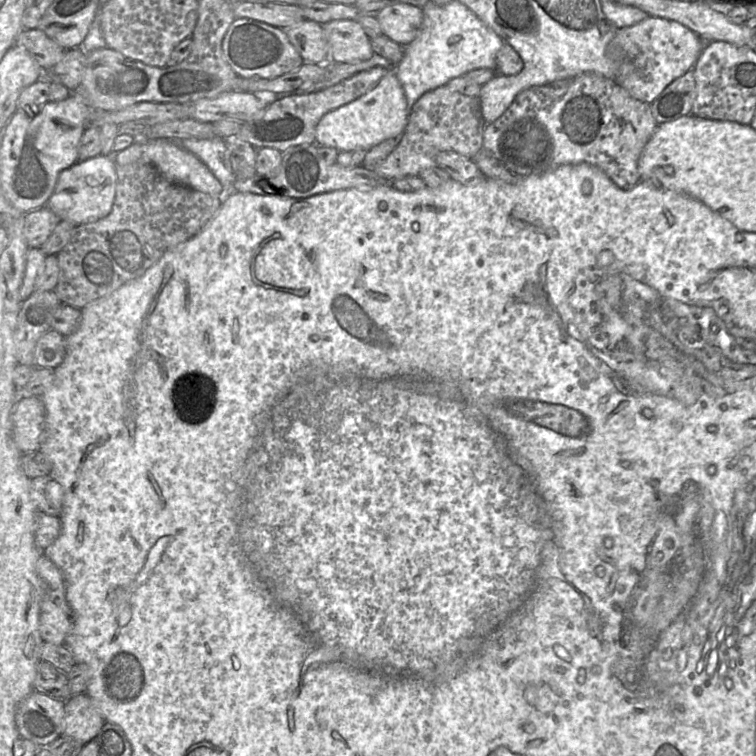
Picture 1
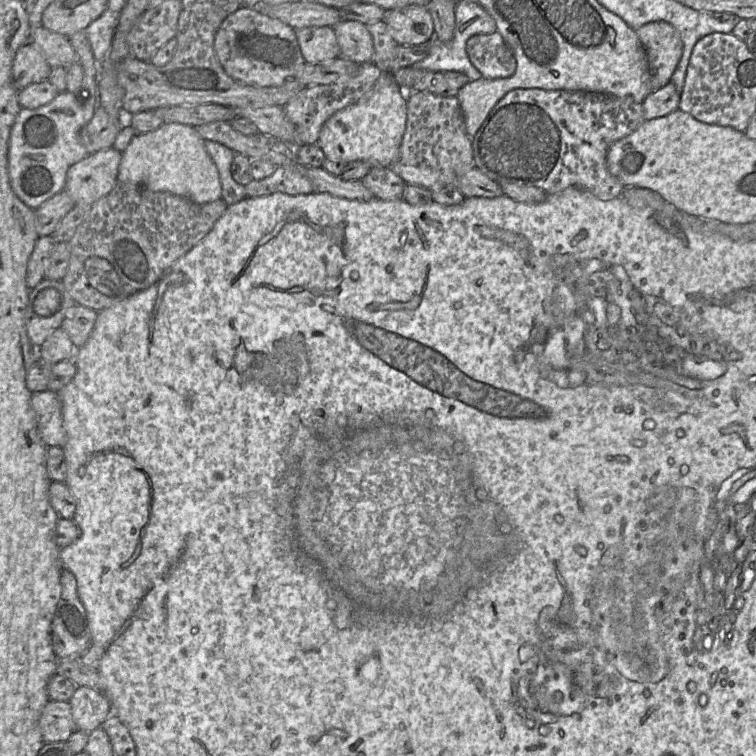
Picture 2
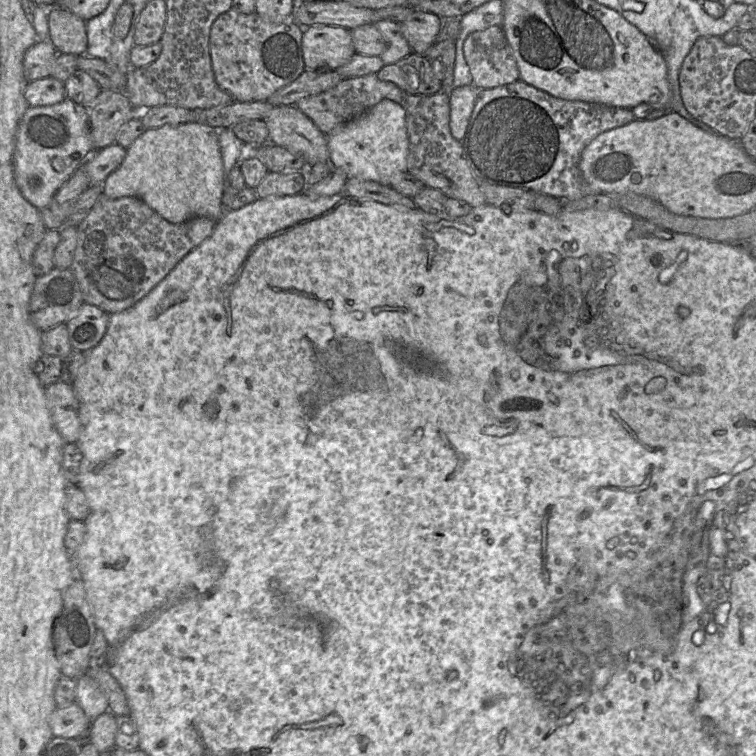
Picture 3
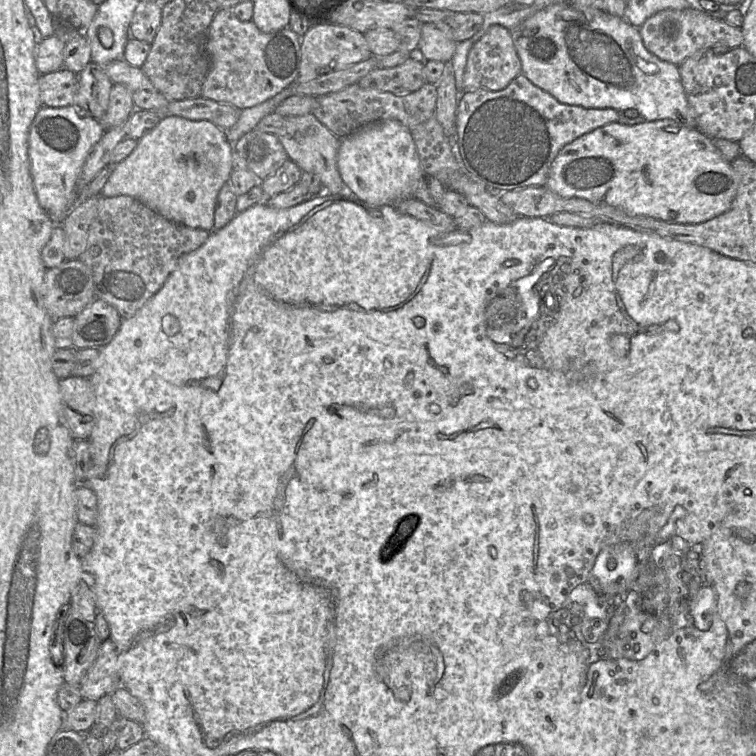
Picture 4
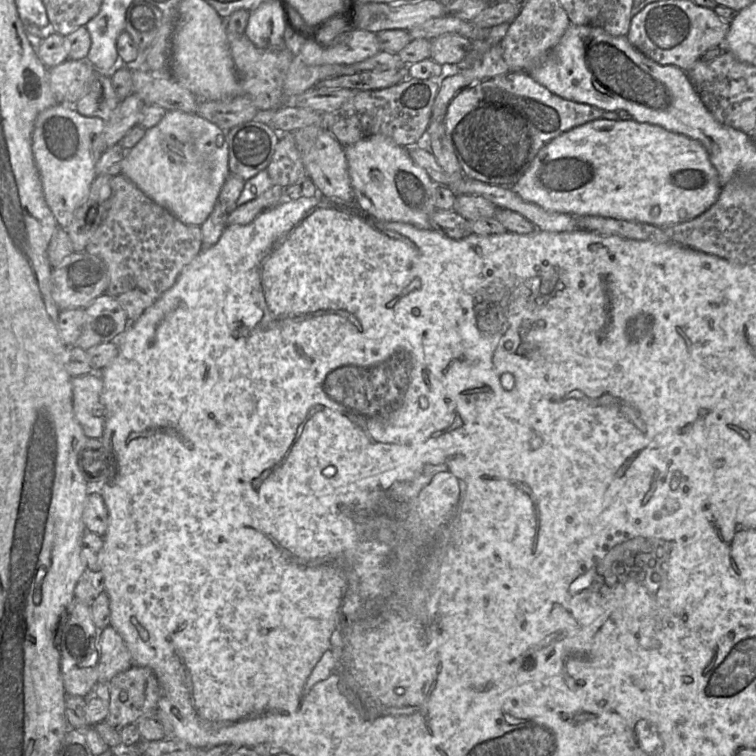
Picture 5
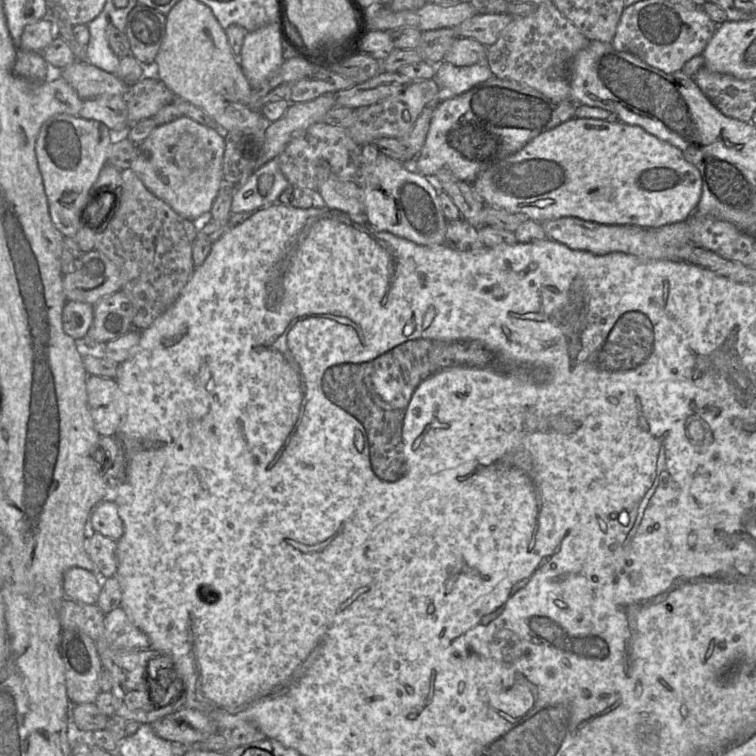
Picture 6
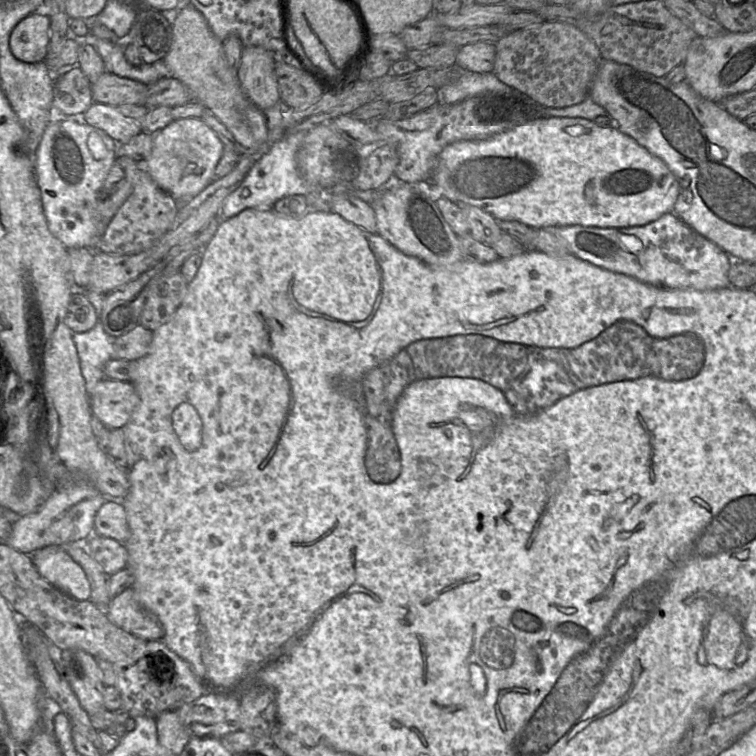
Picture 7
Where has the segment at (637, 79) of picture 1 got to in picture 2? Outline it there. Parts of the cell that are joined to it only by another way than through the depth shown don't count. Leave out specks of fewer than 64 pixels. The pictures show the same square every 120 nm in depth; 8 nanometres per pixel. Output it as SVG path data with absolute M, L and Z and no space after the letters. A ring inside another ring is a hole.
M665 21L646 23L635 32L646 52L651 92L656 91L670 82L682 56L680 34Z

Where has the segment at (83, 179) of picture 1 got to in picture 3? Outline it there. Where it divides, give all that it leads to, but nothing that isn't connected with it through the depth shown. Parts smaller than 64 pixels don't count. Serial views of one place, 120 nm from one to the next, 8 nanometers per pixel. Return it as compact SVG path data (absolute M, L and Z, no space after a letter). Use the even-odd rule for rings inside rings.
M116 142L99 151L94 151L83 163L84 170L90 180L90 186L103 186L108 175L123 162L126 151L127 149Z

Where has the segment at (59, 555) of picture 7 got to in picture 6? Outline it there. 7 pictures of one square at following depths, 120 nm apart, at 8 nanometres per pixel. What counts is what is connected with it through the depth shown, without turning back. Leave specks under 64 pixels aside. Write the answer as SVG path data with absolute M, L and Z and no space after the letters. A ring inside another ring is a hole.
M71 567L63 576L65 596L85 604L96 604L101 590L98 574L80 567Z

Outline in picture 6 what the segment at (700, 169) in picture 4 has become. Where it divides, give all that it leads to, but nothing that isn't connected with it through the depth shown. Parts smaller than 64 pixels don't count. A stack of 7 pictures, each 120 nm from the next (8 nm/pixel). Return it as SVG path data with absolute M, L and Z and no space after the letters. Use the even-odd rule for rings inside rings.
M574 117L549 131L541 133L530 140L519 151L489 166L472 182L472 187L486 205L510 213L524 214L528 218L540 223L547 220L571 216L600 224L636 225L644 228L652 228L686 221L693 214L700 200L702 180L698 169L684 158L681 150L668 142L659 140L640 126L630 125L623 122L611 123L603 119Z

